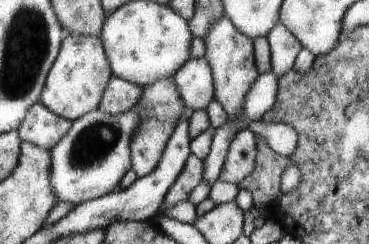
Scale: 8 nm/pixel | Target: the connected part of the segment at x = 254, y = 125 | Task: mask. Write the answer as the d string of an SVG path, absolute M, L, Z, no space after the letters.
M252 122L249 126L251 132L261 136L267 146L277 154L289 157L293 154L296 147L297 137L293 130L278 124L269 124L269 122Z

